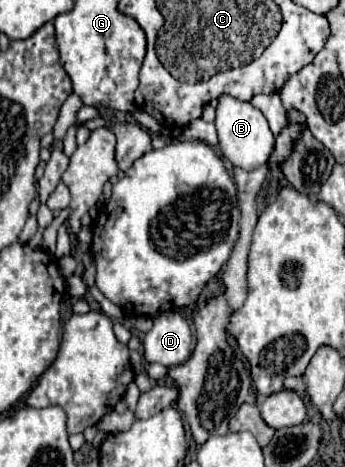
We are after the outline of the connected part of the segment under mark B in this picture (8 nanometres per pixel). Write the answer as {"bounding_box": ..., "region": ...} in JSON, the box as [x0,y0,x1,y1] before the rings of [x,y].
{"bounding_box":[215,95,275,171],"region":[[[219,95],[217,99],[217,115],[215,115],[215,127],[217,127],[217,135],[219,135],[219,149],[223,153],[225,159],[229,159],[235,167],[241,167],[245,171],[257,169],[263,163],[267,163],[273,145],[275,145],[275,137],[269,129],[267,119],[263,117],[263,113],[253,107],[247,101],[239,101],[231,95]]]}

